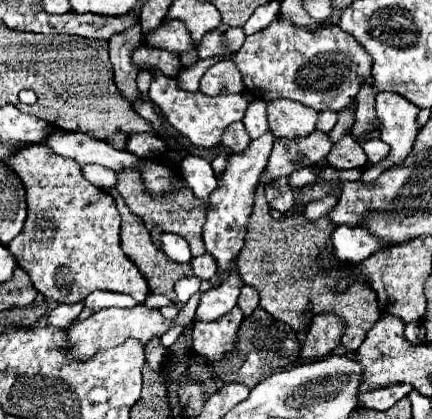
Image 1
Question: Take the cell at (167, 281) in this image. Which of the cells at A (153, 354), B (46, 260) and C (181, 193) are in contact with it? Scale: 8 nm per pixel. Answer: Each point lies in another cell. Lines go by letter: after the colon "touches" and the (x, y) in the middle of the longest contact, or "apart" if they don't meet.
A: apart
B: touches (120, 243)
C: touches (131, 210)

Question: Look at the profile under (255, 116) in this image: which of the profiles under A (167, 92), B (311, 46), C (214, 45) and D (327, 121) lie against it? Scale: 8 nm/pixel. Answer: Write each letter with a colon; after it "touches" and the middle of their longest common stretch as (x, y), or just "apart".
A: touches (245, 110)
B: touches (260, 99)
C: apart
D: apart

